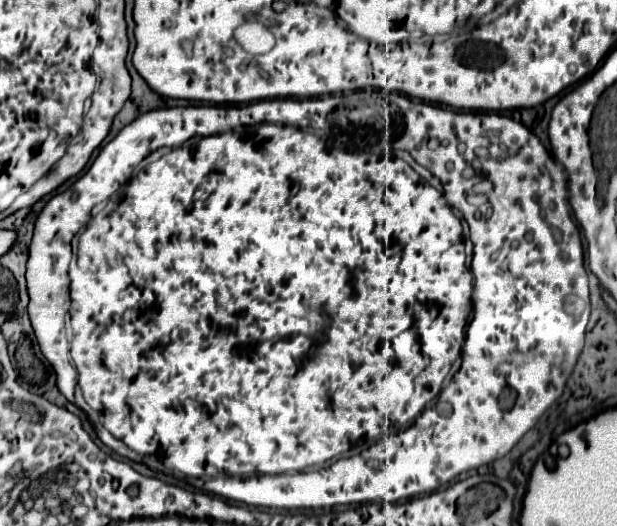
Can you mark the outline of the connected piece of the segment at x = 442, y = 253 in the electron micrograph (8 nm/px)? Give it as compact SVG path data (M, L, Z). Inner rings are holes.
M364 89L364 91L360 91L360 93L354 93L354 95L342 95L342 97L322 97L322 99L304 99L304 101L300 101L300 99L268 99L268 101L258 101L258 103L250 103L250 105L230 105L230 107L214 107L214 105L202 105L202 107L172 107L172 109L154 109L154 111L148 111L148 113L144 113L144 115L140 115L140 117L136 117L136 119L134 119L134 121L132 121L132 123L130 123L130 125L126 125L126 127L124 127L124 129L122 129L122 131L120 131L120 133L118 133L118 135L116 135L116 137L114 137L114 139L112 139L112 141L110 141L110 143L108 143L108 145L104 145L104 147L102 147L102 149L100 149L100 153L98 153L98 157L96 157L96 159L94 159L94 163L92 163L92 167L90 167L90 169L88 169L88 171L86 171L86 173L84 173L84 175L82 175L82 177L80 177L80 179L76 179L76 181L74 181L74 183L72 183L72 185L70 185L70 187L68 187L68 189L66 189L66 191L64 191L64 193L60 193L60 195L54 195L54 197L52 197L52 199L50 199L50 201L48 201L48 203L46 203L46 207L44 207L44 209L42 209L42 213L40 213L40 215L38 215L38 221L36 221L36 223L34 223L34 237L32 237L32 243L30 243L30 249L28 249L28 263L26 263L26 281L28 281L28 295L30 295L30 303L28 303L28 317L30 317L30 323L32 323L32 329L34 329L34 335L36 335L36 341L38 341L38 345L40 345L40 349L42 349L42 355L44 355L44 357L46 357L46 359L48 359L48 361L50 361L50 365L52 365L52 369L54 369L54 371L56 371L56 385L58 385L58 389L60 389L60 393L62 393L62 395L64 395L64 397L66 397L66 399L68 399L68 401L72 401L72 399L74 399L74 397L72 397L72 389L74 389L74 377L76 377L76 375L78 375L78 385L80 385L80 389L82 389L82 395L84 395L84 399L86 399L86 403L88 403L88 405L90 405L90 407L92 407L92 409L94 409L94 411L98 411L98 413L100 413L100 423L102 423L102 425L104 425L104 427L106 427L106 431L108 431L108 435L98 435L98 437L100 437L100 441L102 441L102 443L104 443L104 445L108 445L108 447L110 447L110 449L112 449L112 451L116 451L116 453L118 453L118 455L122 455L122 457L126 457L126 459L130 459L130 461L132 461L132 459L136 459L136 457L138 457L138 459L142 459L142 461L146 461L146 463L148 463L148 461L150 461L150 467L162 467L162 469L174 469L174 471L180 471L180 473L182 473L182 475L186 475L186 477L192 477L192 479L200 479L200 477L208 477L208 481L204 481L204 487L202 487L202 489L204 489L204 491L208 491L208 493L214 493L214 495L220 495L220 497L224 497L224 499L230 499L230 501L238 501L238 503L246 503L246 505L252 505L252 507L270 507L270 509L330 509L330 507L334 507L334 505L352 505L352 503L372 503L372 501L388 501L388 503L396 503L396 501L402 501L402 499L410 499L410 497L416 497L416 495L422 495L422 493L432 493L432 491L436 491L436 489L438 489L438 487L442 487L442 485L448 485L448 483L450 483L450 481L452 481L452 479L454 479L454 477L458 477L458 475L460 475L460 473L466 473L466 471L470 471L470 469L478 469L478 467L482 467L482 465L486 465L486 463L492 463L492 461L496 461L496 459L502 459L502 457L504 457L504 455L506 455L506 453L508 453L508 451L510 451L510 449L512 449L512 447L514 447L514 445L516 445L516 443L518 443L518 441L520 441L520 437L522 437L522 435L524 435L524 433L526 433L526 431L530 431L530 429L532 429L532 427L534 427L534 425L536 425L536 421L538 421L538 419L540 419L540 415L542 415L542 413L544 413L544 411L546 411L546 409L548 409L548 407L550 407L550 405L552 405L552 403L554 403L554 401L556 401L556 399L558 399L558 397L560 397L560 395L562 395L562 391L564 391L564 385L566 385L566 381L568 381L568 377L570 377L570 373L572 373L572 369L574 369L574 365L576 365L576 361L578 361L578 355L580 355L580 353L582 353L582 347L584 347L584 331L586 331L586 325L588 325L588 317L590 317L590 297L588 297L588 273L586 273L586 269L584 269L584 251L582 251L582 241L580 241L580 231L578 231L578 227L576 227L576 223L574 223L574 221L572 221L572 219L570 219L570 207L568 207L568 177L566 177L566 171L564 171L564 169L562 169L562 165L558 165L558 161L556 161L556 159L554 159L554 157L552 157L552 155L550 155L550 153L548 153L548 151L546 151L546 147L544 147L544 145L542 145L542 143L540 143L540 139L538 139L538 137L536 137L536 135L534 135L534 133L532 133L532 131L530 131L530 129L528 129L528 127L526 127L526 125L522 125L522 123L518 123L518 121L514 121L514 119L510 119L510 117L504 117L504 115L498 115L498 113L470 113L470 111L452 111L452 109L444 109L444 107L438 107L438 105L430 105L430 103L424 103L424 101L416 101L416 99L410 99L410 97L406 97L406 95L400 95L400 93L392 93L392 91L384 91L384 89ZM344 113L350 113L350 115L352 115L352 113L360 113L360 121L358 121L358 123L356 123L356 121L340 121L340 119L342 119L342 117L338 117L338 121L334 121L334 123L332 123L332 115L344 115ZM430 139L438 139L438 147L436 147L436 149L428 149L428 141L430 141ZM446 145L448 145L448 147L454 147L454 151L458 151L458 153L448 153L448 155L452 155L452 157L450 157L450 159L444 159L444 157L442 157L442 147L446 147ZM160 147L170 147L170 151L168 151L168 153L166 153L166 155L164 155L164 157L160 157L160 159L158 159L158 161L154 161L154 163L150 163L150 165L146 165L146 167L142 167L142 169L138 169L138 171L134 171L134 169L136 169L136 167L138 167L138 163L140 163L140 161L142 161L142 159L144 159L144 157L146 157L146 155L150 155L150 153L152 153L152 151L156 151L156 149L160 149ZM390 147L392 147L392 149L406 149L406 151L408 151L408 153L410 153L410 155L412 155L412 157L414 157L414 160L415 160L415 161L416 161L416 162L417 162L417 163L418 163L418 164L420 164L420 165L421 165L421 166L423 166L423 167L425 167L425 168L427 168L427 169L428 169L428 170L429 170L429 171L432 171L432 173L434 173L434 175L436 175L436 177L438 177L438 179L440 179L440 181L442 181L442 184L441 184L441 183L440 183L440 181L439 181L439 180L438 180L438 179L437 179L437 178L435 178L435 177L434 177L434 176L432 176L432 177L431 177L431 179L430 179L430 180L429 180L429 181L430 181L430 185L431 185L431 186L434 186L434 187L435 187L435 188L437 188L437 189L434 189L434 187L430 187L430 185L428 185L428 183L426 183L426 181L424 181L424 179L422 179L422 177L420 177L420 175L418 175L418 173L416 173L416 171L414 171L414 169L412 169L412 167L410 167L410 165L408 165L408 163L406 163L406 161L404 161L404 159L398 159L398 157L396 157L396 155L394 155L394 153L390 153L390 151L388 151L388 149L390 149ZM482 151L486 151L486 157L482 157L482 155L478 155L478 153L482 153ZM474 157L478 157L478 161L480 161L480 163L484 163L484 167L486 167L486 173L488 173L488 175L492 175L492 177L498 177L498 193L496 193L496 195L494 195L494 197L492 197L492 203L490 203L490 209L484 209L484 211L480 211L480 209L478 209L478 207L474 207L474 205L472 205L472 203L468 203L468 195L470 195L470 189L466 189L466 185L470 185L470 181L466 181L466 179L464 179L464 177L462 177L462 169L466 169L466 165L470 165L470 161L474 161ZM114 185L122 185L122 187L120 187L120 189L118 189L118 191L116 191L116 193L114 193ZM106 197L112 197L112 199L110 199L110 201L108 201L108 203L106 203L106 207L104 207L104 209L102 209L102 211L100 211L100 213L102 213L102 215L98 215L98 217L94 217L94 219L92 219L92 217L90 217L90 211L92 211L92 207L94 207L94 205L96 205L96 203L100 203L100 201L106 201ZM448 203L450 203L450 205L452 205L452 207L458 207L458 209L460 209L460 211L462 211L462 213L464 213L464 217L466 217L466 221L468 221L468 224L467 224L467 222L466 222L466 221L465 221L465 220L464 220L464 218L463 218L463 216L462 216L462 214L461 214L461 213L460 213L460 212L456 212L456 211L455 211L455 214L456 214L456 215L458 215L458 217L459 217L459 218L460 218L460 219L461 219L461 223L460 223L460 219L458 219L458 217L456 217L456 215L454 215L454 213L452 213L452 209L450 209L450 205L448 205ZM84 225L86 225L86 235L84 235L84 237L82 237L82 241L80 241L80 245L78 245L78 249L80 249L80 251L78 251L78 259L76 259L76 261L74 261L74 265L70 265L70 269L68 269L68 263L70 263L70 259L72 259L72 247L70 247L70 241L72 241L72 237L74 237L74 235L76 235L76 233L78 233L78 231L80 231L80 229L82 229L82 227L84 227ZM502 225L510 225L510 231L512 231L512 233L514 233L514 237L512 237L512 243L504 243L504 227L502 227ZM471 295L472 295L472 301L474 301L474 319L472 319L472 323L470 323L470 325L468 325L468 317L470 317L470 313L471 313L471 311L472 311L472 301L471 301ZM66 313L70 313L70 323L72 323L72 333L70 333L70 339L68 339L68 337L66 337L66 327L64 327L64 315L66 315ZM508 337L514 337L514 345L506 345L506 339L508 339ZM460 355L462 355L462 365L460 365L460 369L458 369L458 371L456 371L456 375L454 375L454 377L452 377L452 379L450 379L450 383L448 383L448 385L446 385L446 387L444 387L444 389L442 389L442 383L444 383L444 379L446 379L446 377L448 377L448 375L450 375L450 371L452 371L452 365L454 365L454 363L456 363L456 359L460 359Z

